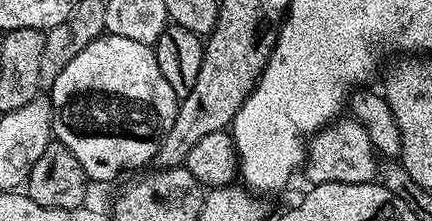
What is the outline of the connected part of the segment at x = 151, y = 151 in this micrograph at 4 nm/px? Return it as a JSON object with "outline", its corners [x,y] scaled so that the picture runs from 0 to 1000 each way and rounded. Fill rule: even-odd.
{"outline":[[[250,149],[215,181],[188,235],[178,235],[160,290],[150,290],[132,362],[113,394],[113,439],[125,620],[150,652],[150,670],[160,670],[178,724],[188,724],[188,760],[197,760],[213,828],[257,824],[292,769],[313,769],[338,733],[347,738],[368,679],[382,597],[400,579],[417,471],[400,398],[391,398],[391,362],[382,362],[373,308],[363,308],[363,253],[352,213]]]}

